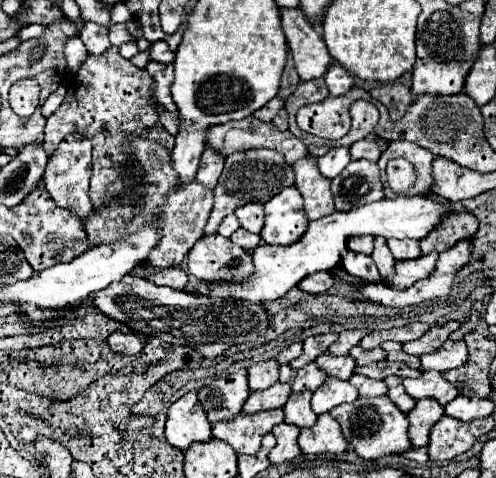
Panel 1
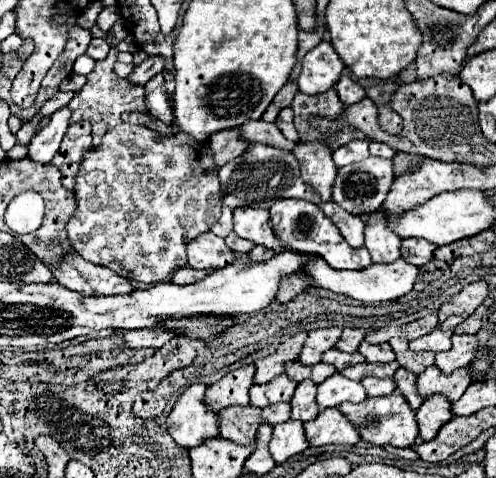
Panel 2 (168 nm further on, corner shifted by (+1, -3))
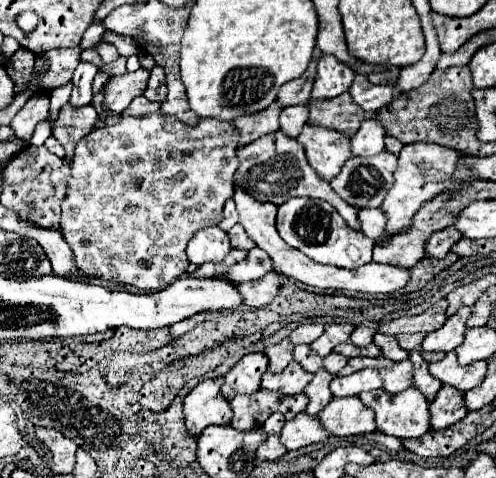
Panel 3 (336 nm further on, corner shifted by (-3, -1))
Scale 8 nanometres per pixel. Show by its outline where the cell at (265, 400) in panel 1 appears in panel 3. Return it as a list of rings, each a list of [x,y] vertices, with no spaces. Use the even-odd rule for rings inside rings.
[[[290,362],[282,374],[266,372],[262,376],[260,388],[268,390],[268,392],[278,392],[278,394],[300,394],[308,386],[312,376],[314,374],[302,370],[302,366],[298,362]]]

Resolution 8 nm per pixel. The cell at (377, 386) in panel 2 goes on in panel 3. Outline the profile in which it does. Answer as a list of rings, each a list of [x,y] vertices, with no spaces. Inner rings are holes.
[[[408,360],[396,362],[392,368],[384,368],[378,372],[384,382],[382,390],[388,394],[396,394],[396,392],[402,392],[404,388],[412,386],[412,364]]]

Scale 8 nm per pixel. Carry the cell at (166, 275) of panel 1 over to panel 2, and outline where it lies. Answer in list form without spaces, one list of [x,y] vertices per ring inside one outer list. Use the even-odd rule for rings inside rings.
[[[184,266],[184,268],[176,270],[170,280],[176,282],[176,284],[192,284],[192,282],[196,282],[196,280],[200,280],[200,278],[204,278],[204,276],[206,276],[206,272],[192,270],[190,266]]]

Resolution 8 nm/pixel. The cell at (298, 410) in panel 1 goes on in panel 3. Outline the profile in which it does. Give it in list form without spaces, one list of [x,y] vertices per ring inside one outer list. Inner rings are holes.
[[[318,370],[312,378],[312,382],[304,388],[304,394],[308,396],[308,406],[304,410],[306,414],[316,416],[330,402],[330,398],[332,398],[330,388],[328,388],[330,380],[332,380],[332,376],[326,370]]]

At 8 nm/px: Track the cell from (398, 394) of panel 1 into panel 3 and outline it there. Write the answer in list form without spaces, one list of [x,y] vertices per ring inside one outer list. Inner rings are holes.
[[[412,352],[410,362],[414,364],[414,386],[424,394],[426,400],[434,400],[436,392],[440,390],[440,382],[436,382],[436,378],[428,374],[428,364],[424,362],[424,358],[420,358],[420,354]]]

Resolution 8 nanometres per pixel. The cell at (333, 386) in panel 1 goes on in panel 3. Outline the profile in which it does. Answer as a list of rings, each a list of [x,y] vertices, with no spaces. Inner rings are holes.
[[[360,370],[350,376],[334,376],[330,382],[332,396],[358,396],[376,388],[380,388],[378,370]]]

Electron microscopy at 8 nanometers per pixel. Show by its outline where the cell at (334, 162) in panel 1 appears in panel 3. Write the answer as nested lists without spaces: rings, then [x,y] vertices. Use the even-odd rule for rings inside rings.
[[[370,116],[350,140],[352,156],[374,156],[384,150],[384,128]]]

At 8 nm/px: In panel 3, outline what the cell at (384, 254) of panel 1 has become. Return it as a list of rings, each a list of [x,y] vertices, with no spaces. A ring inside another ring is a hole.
[[[416,142],[412,146],[402,148],[398,156],[398,168],[394,174],[394,186],[380,206],[380,210],[386,216],[386,228],[384,228],[384,236],[374,242],[376,246],[384,246],[390,242],[392,236],[404,234],[412,226],[412,216],[426,200],[432,200],[446,186],[452,186],[458,182],[456,172],[458,172],[460,158],[462,158],[460,152],[444,148],[444,146],[436,146],[436,144]]]

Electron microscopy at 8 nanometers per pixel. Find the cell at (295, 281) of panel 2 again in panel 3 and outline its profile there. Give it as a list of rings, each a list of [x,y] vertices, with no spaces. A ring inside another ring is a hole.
[[[272,270],[264,278],[240,284],[240,294],[244,294],[244,304],[250,308],[268,306],[276,298],[276,294],[282,286],[282,278],[284,276],[280,272]]]

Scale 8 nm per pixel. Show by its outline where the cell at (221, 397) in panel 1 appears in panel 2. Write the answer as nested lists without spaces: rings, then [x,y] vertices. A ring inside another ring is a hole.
[[[248,364],[234,372],[228,372],[222,380],[208,386],[206,400],[204,400],[206,406],[210,406],[214,412],[220,412],[222,408],[232,406],[232,404],[242,404],[242,406],[250,404],[248,390],[254,384],[252,382],[254,372],[256,372],[256,366]]]

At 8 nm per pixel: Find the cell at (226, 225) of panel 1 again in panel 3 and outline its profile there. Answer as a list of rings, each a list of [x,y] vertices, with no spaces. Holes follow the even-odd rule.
[[[230,198],[230,200],[226,202],[226,206],[224,206],[224,218],[222,218],[222,222],[220,222],[218,226],[220,226],[224,232],[228,232],[236,222],[238,222],[238,212],[236,212],[234,200]]]

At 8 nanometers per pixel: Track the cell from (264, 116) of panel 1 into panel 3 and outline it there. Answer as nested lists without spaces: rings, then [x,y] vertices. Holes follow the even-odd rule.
[[[320,50],[314,52],[314,60],[308,64],[306,72],[296,78],[296,80],[290,80],[286,82],[282,88],[280,88],[280,94],[276,98],[276,102],[280,106],[290,106],[290,104],[304,104],[310,100],[310,90],[312,90],[312,78],[316,76],[316,58],[320,56]]]

